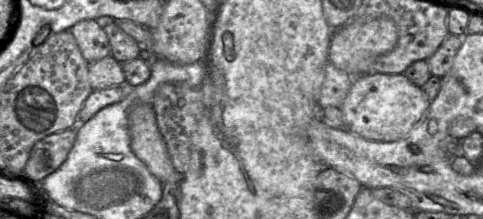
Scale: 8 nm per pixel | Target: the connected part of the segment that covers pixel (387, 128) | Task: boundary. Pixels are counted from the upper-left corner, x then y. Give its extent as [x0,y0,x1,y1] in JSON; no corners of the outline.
[339,74,429,142]

